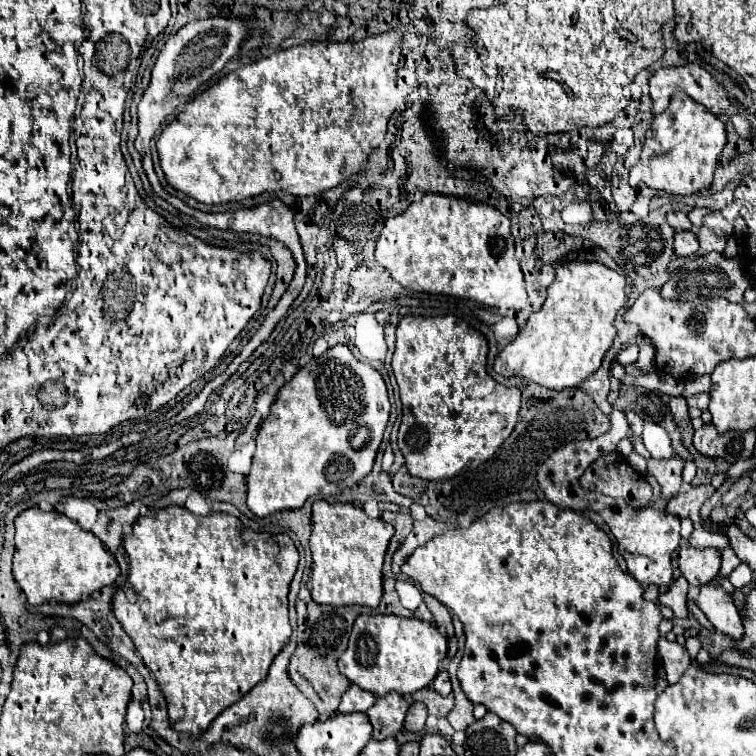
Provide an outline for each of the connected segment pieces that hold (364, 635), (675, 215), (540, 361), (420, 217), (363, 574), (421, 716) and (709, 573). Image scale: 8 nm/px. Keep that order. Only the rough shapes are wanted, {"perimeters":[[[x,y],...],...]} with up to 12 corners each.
{"perimeters":[[[357,616],[339,672],[373,696],[429,686],[447,654],[431,624]],[[669,212],[667,222],[679,230],[691,230],[685,212]],[[555,270],[547,300],[493,370],[581,384],[611,348],[625,278]],[[425,194],[375,260],[413,292],[521,308],[503,218]],[[313,504],[311,596],[381,600],[395,528],[353,504]],[[413,702],[403,728],[407,732],[423,730],[427,710],[421,702]],[[679,546],[675,560],[689,586],[709,584],[721,566],[715,548]]]}

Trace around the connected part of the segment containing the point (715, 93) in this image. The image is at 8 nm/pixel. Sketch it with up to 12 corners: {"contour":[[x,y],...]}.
{"contour":[[698,63],[659,68],[651,80],[653,114],[681,90],[725,114],[741,138],[753,126],[737,100]]}

